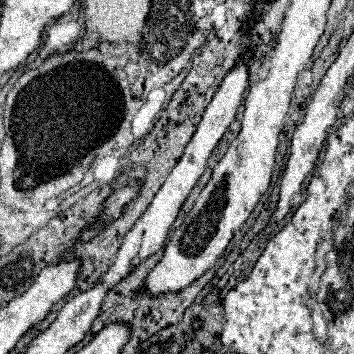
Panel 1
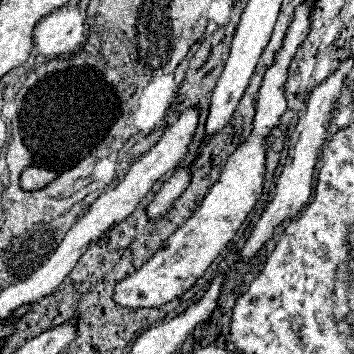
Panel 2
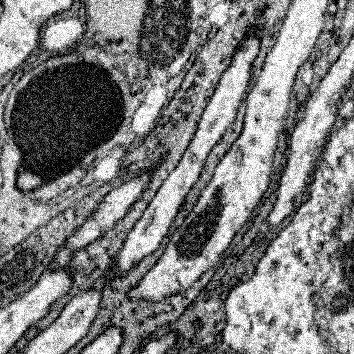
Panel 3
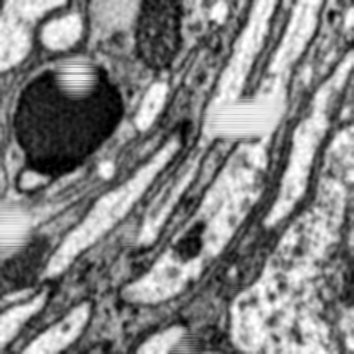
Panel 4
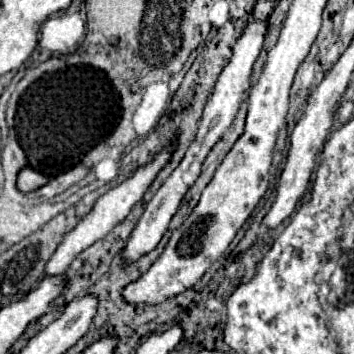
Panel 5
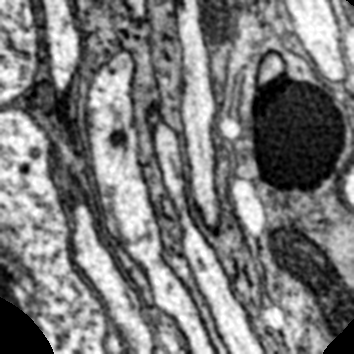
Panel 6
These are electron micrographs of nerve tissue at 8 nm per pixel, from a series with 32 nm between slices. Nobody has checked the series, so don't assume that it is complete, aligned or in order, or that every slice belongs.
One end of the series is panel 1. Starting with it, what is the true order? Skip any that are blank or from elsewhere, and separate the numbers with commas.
1, 3, 5, 4, 6, 2

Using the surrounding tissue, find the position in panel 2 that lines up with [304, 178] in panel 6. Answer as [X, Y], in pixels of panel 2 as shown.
[94, 81]

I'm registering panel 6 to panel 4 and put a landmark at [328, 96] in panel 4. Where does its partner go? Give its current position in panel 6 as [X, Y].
[138, 344]

